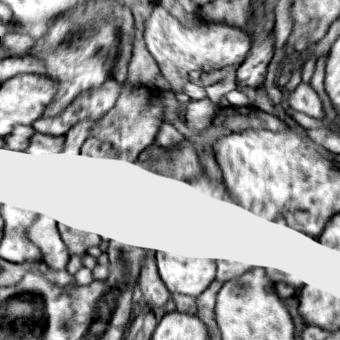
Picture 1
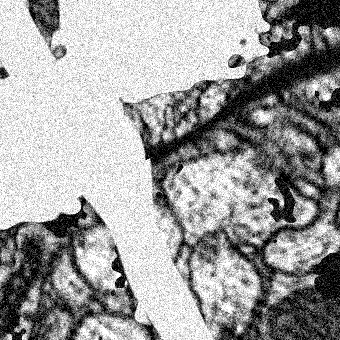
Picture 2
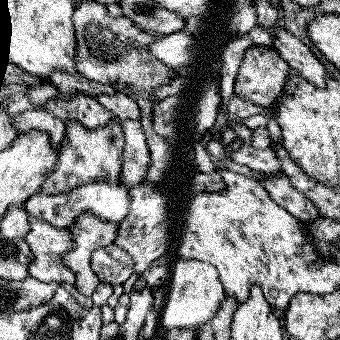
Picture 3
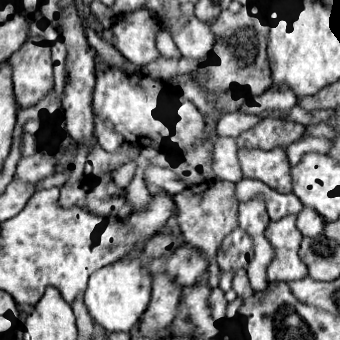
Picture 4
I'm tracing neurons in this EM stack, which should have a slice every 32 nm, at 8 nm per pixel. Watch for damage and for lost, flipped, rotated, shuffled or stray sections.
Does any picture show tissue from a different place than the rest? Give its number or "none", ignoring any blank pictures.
none

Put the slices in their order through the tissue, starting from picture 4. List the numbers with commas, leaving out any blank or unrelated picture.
4, 3, 1, 2

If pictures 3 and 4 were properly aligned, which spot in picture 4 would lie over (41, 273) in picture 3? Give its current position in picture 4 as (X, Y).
(297, 271)

